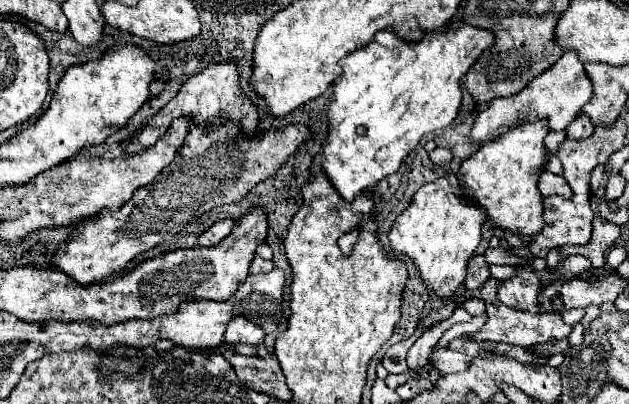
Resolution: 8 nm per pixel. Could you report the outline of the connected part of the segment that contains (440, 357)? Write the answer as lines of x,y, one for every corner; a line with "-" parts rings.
439,348
431,354
431,364
441,372
441,374
453,374
453,372
463,372
465,368
471,366
471,358
461,352
453,352
449,348

